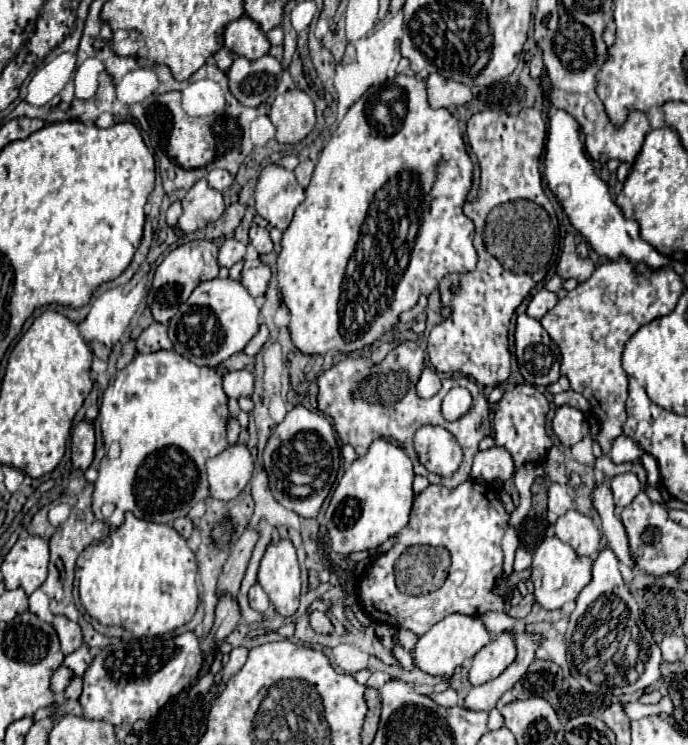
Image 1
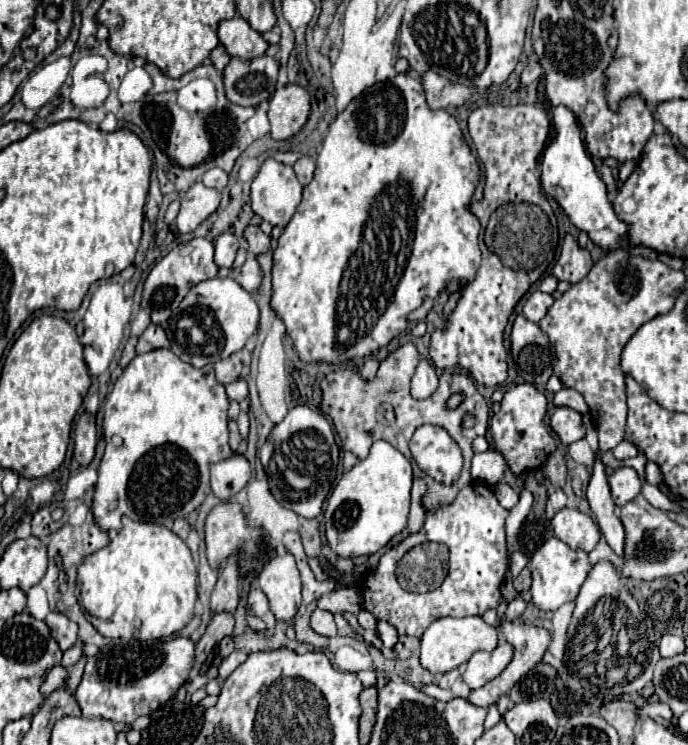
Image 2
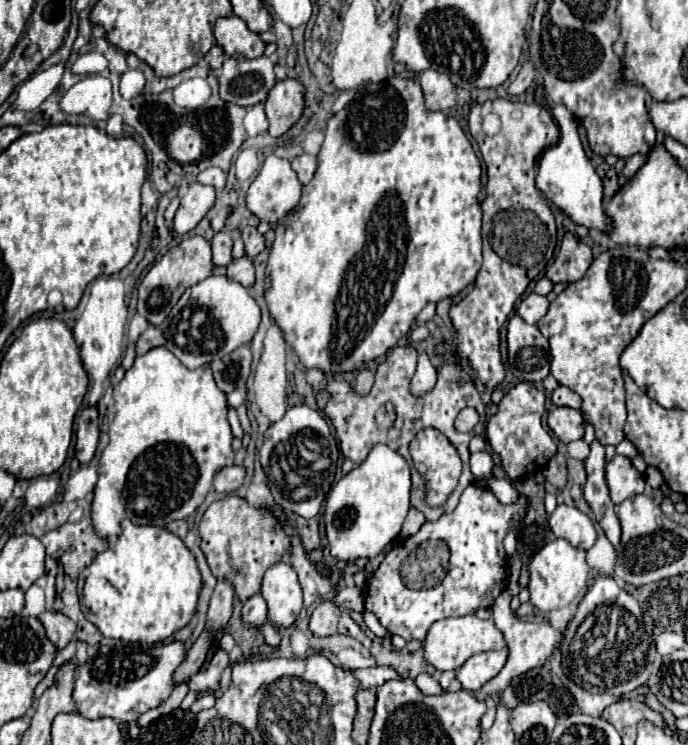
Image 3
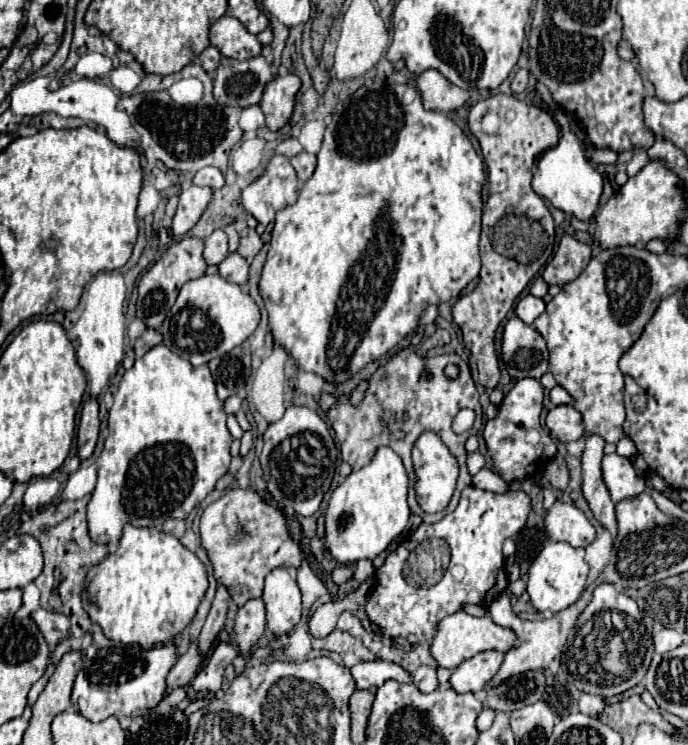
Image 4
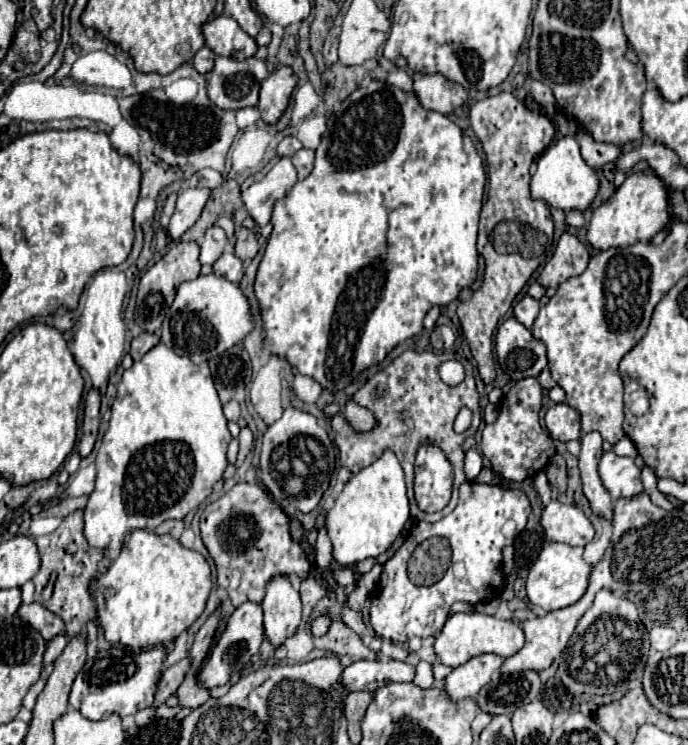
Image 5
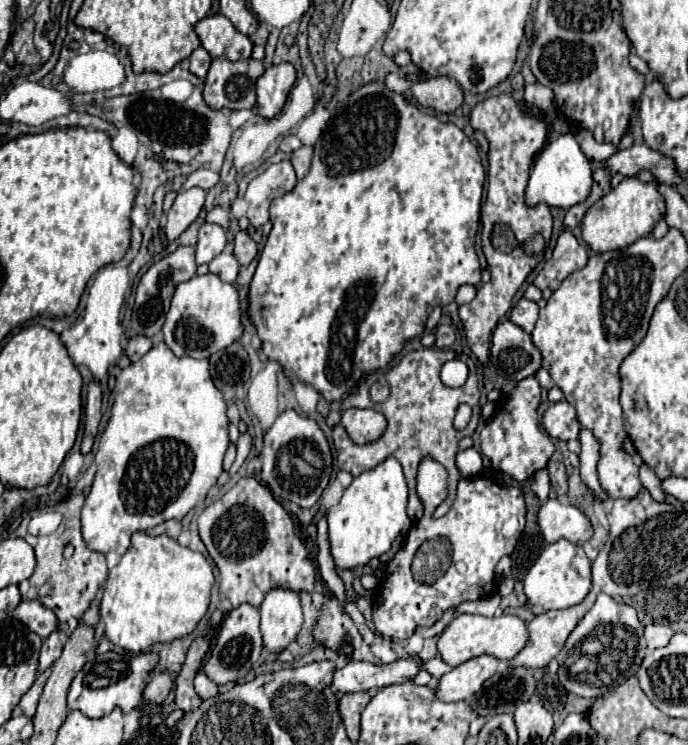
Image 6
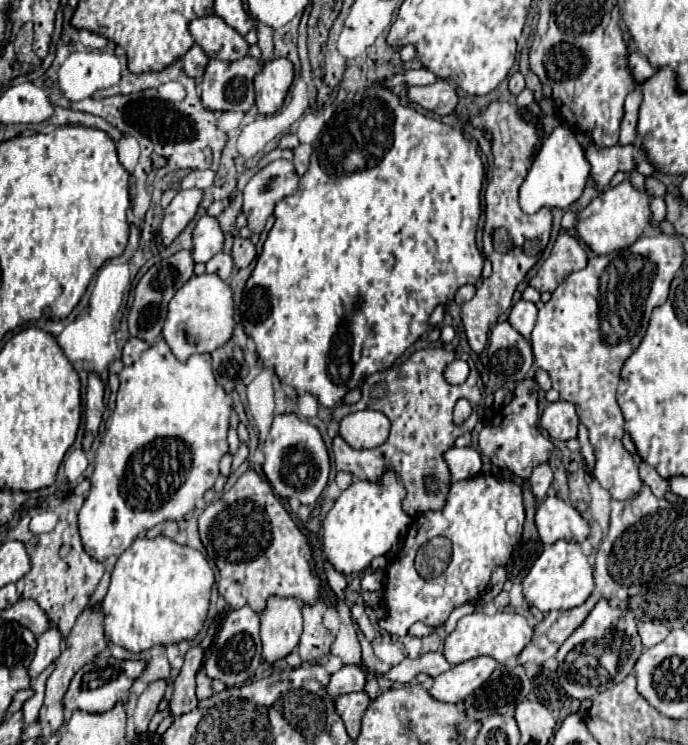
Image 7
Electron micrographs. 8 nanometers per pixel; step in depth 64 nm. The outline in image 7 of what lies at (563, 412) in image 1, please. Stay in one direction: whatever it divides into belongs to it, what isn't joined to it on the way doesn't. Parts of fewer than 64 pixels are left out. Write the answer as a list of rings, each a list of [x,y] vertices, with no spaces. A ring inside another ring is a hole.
[[[556,400],[548,404],[540,416],[540,424],[554,440],[576,438],[578,416],[576,416],[574,404],[566,400]]]

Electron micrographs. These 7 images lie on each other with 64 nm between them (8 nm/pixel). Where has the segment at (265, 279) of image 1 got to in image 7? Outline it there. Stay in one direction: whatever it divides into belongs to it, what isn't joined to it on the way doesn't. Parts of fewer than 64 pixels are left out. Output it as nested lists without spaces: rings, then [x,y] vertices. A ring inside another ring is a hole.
[[[218,252],[214,258],[210,258],[206,262],[206,272],[208,274],[218,274],[222,280],[226,280],[232,272],[232,256],[228,256],[224,252]]]

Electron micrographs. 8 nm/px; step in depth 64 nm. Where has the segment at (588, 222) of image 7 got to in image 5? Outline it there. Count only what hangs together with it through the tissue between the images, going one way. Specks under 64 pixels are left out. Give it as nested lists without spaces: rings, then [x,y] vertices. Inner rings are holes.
[[[652,170],[628,174],[624,184],[592,212],[588,222],[586,240],[596,250],[608,248],[626,248],[640,240],[648,242],[660,228],[670,224],[670,202],[668,202],[668,188],[664,188],[662,180],[652,176]]]

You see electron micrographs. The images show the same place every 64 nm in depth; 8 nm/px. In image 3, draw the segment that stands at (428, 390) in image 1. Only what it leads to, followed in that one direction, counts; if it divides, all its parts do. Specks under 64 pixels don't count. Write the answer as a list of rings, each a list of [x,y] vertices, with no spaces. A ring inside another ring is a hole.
[[[422,352],[418,356],[418,370],[412,378],[412,392],[416,392],[416,396],[420,396],[420,392],[432,390],[434,384],[436,384],[436,368],[428,360],[426,352]]]

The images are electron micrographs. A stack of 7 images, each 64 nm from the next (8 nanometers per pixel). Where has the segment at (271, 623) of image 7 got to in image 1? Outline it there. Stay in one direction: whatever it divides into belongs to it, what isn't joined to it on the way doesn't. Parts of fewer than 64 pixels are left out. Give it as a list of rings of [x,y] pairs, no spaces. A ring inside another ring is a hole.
[[[290,540],[270,544],[258,570],[258,584],[268,594],[276,614],[292,616],[300,600],[300,568]]]

